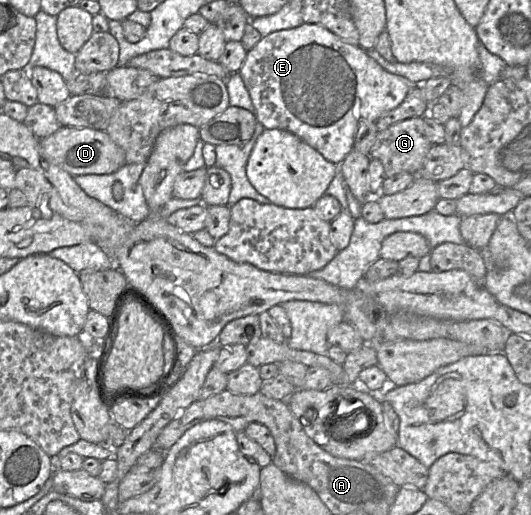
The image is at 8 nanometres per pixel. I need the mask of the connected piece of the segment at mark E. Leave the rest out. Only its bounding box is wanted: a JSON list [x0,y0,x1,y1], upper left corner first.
[238,22,413,167]

